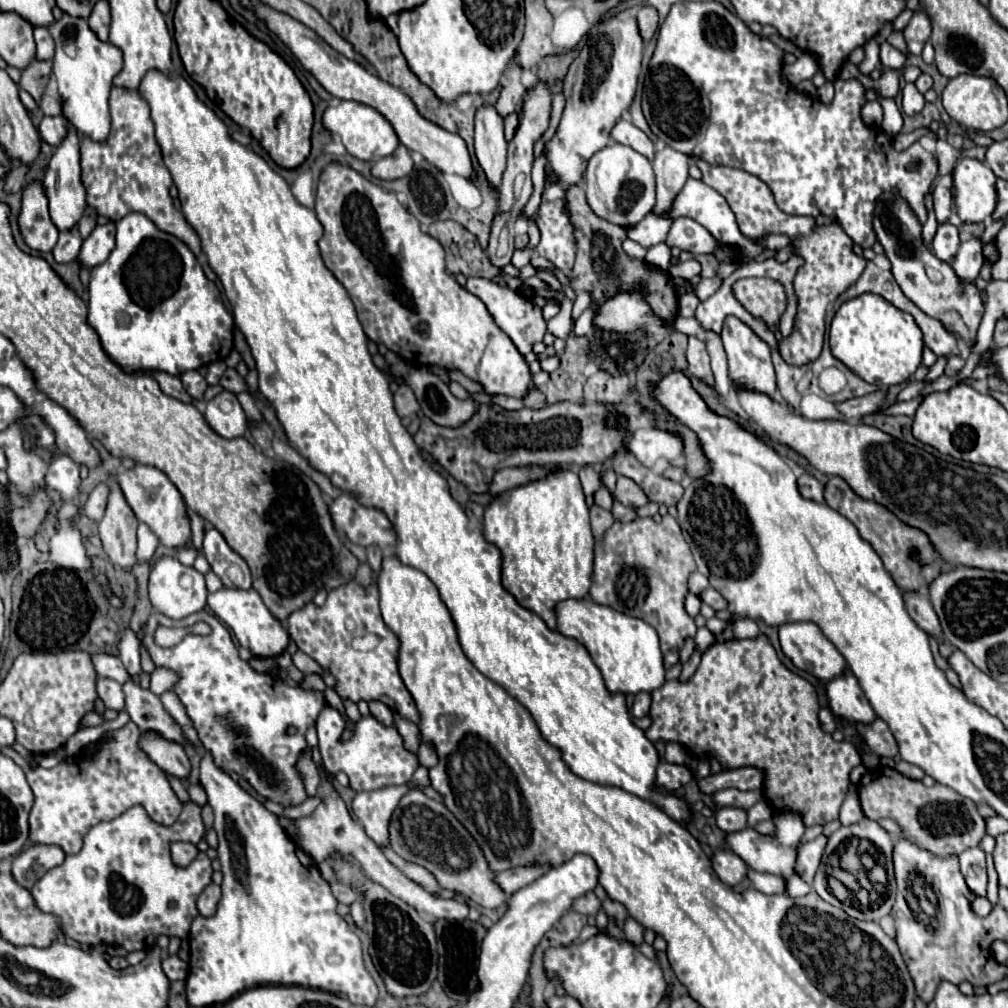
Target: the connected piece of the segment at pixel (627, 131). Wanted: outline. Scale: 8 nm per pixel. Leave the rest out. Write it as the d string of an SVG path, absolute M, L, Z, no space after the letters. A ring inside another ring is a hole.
M622 117L614 125L614 129L610 131L610 135L612 135L614 141L624 143L624 145L630 145L634 151L642 153L644 157L648 157L648 159L654 157L654 145L652 145L652 141L646 137L644 131L640 131L636 125L632 125L630 119Z

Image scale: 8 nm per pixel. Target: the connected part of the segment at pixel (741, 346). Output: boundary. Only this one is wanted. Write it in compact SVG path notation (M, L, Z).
M728 315L722 325L722 341L728 355L728 367L730 367L730 379L736 387L752 387L754 391L764 391L766 395L774 397L776 391L776 375L770 359L770 347L738 317Z

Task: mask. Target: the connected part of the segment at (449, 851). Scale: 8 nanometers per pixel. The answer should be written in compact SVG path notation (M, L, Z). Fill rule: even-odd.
M410 789L400 807L392 815L392 849L406 861L414 861L426 867L444 889L458 891L486 909L498 909L506 905L506 893L496 883L496 873L488 867L484 851L466 831L466 827L446 809L444 803L426 797L420 789ZM402 817L402 829L400 829Z

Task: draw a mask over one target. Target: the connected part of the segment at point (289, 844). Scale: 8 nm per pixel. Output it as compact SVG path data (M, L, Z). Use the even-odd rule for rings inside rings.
M210 751L202 753L200 759L200 785L204 787L206 795L208 795L208 803L214 809L214 831L218 833L218 859L222 863L222 899L218 901L218 909L212 917L202 917L198 915L192 923L192 931L190 931L190 973L186 979L186 999L188 1005L194 1007L208 1007L212 1003L224 1003L228 999L232 999L236 993L242 993L246 989L258 987L258 985L298 985L298 987L310 987L310 989L320 989L320 991L330 991L336 995L346 995L352 1003L356 1005L374 1005L378 999L378 987L374 983L374 979L368 975L368 971L364 969L364 961L362 961L362 945L358 935L348 927L348 923L336 913L336 905L338 901L334 899L334 895L330 893L330 885L322 879L316 863L308 857L308 853L298 847L288 835L286 831L280 827L278 817L274 813L270 813L258 799L254 799L248 791L244 791L224 769L214 765L214 759L210 755Z

